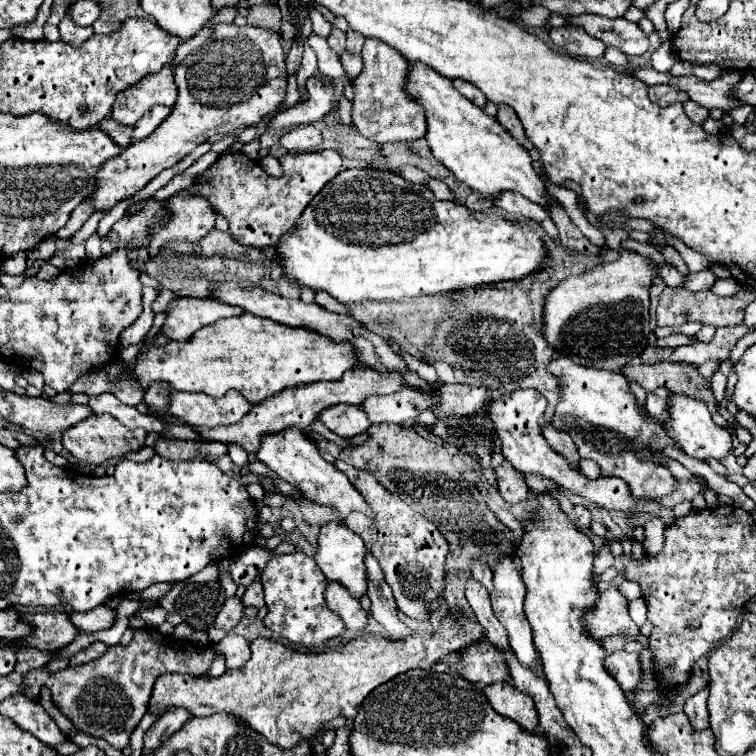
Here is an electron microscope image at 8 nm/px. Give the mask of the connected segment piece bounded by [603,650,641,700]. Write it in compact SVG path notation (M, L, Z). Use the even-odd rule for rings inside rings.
M619 650L619 652L605 656L603 664L605 664L607 672L621 684L627 698L633 700L633 690L637 688L637 684L641 680L641 676L639 676L641 666L639 666L637 654L629 654L625 650Z

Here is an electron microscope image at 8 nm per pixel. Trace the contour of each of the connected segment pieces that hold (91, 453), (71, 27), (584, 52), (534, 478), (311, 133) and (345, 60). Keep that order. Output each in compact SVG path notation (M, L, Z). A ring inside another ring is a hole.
M91 414L83 422L67 428L63 432L61 444L77 460L95 466L141 448L141 440L135 440L131 434L123 438L123 424L111 414Z
M65 16L59 24L59 32L61 32L61 40L67 44L75 44L81 46L83 42L87 42L93 36L93 28L79 28L77 24L71 24L71 18Z
M561 26L561 28L551 28L549 36L555 46L567 50L569 56L575 58L603 58L605 54L605 44L593 36L589 36L583 28L579 26Z
M523 474L529 489L534 493L557 491L558 486L552 480L545 479L537 474Z
M309 124L309 126L289 130L279 140L279 146L285 148L287 152L313 152L313 150L319 150L321 140L323 140L321 132L315 126ZM291 146L295 146L295 150L291 150Z
M343 52L339 58L341 58L341 64L343 64L345 72L347 72L347 78L355 80L361 74L361 70L363 70L363 58L361 58L361 54Z

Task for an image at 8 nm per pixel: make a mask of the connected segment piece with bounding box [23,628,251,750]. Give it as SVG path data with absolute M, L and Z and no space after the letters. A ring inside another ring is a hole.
M135 630L133 640L127 646L109 646L107 652L87 664L69 666L59 672L47 672L45 668L31 670L23 676L23 692L31 700L39 700L41 688L47 686L51 690L51 700L59 708L63 716L67 716L77 732L83 732L93 738L101 738L109 742L113 748L123 750L129 746L129 738L141 718L149 708L149 698L153 686L161 674L179 672L189 676L201 676L209 670L215 654L225 654L227 668L243 666L249 656L249 644L245 638L237 634L227 634L221 642L213 646L197 646L191 640L177 640L173 636L159 634L157 630Z

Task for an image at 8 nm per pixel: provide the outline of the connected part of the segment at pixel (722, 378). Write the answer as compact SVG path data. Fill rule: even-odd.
M718 369L711 378L711 387L716 399L716 407L724 399L726 389L727 377Z

